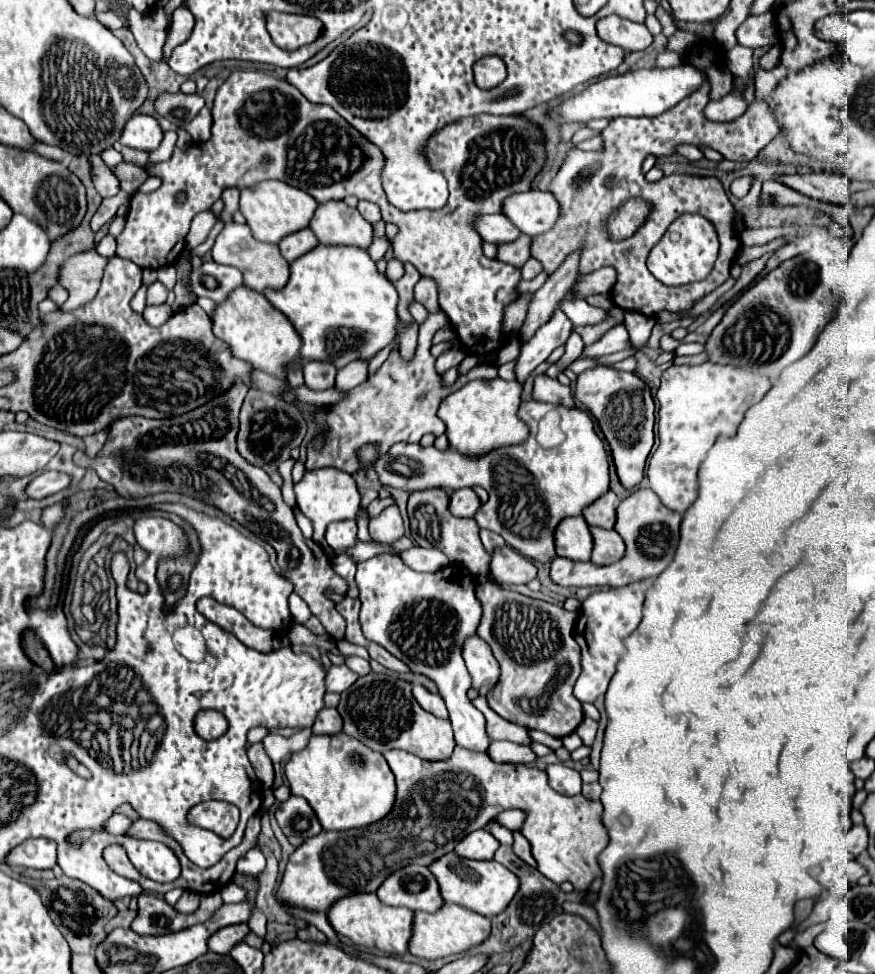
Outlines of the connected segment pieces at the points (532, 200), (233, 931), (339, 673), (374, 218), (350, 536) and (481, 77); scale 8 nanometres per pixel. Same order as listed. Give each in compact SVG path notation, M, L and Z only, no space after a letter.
M530 190L506 198L502 212L522 230L522 234L538 236L554 228L560 218L560 204L550 192Z
M246 924L226 926L226 928L220 928L216 934L210 936L208 946L216 954L228 954L232 950L232 946L236 946L238 942L242 942L248 934L250 934L250 928Z
M346 664L330 666L328 674L326 674L326 690L328 692L344 692L356 680L358 680L358 674L354 674Z
M358 202L358 210L372 224L380 220L380 208L376 204L372 204L372 202Z
M356 520L350 522L332 522L326 530L326 542L334 548L334 550L348 550L352 546L356 546L358 542L358 526Z
M482 58L478 64L474 64L474 80L478 88L490 90L496 88L507 77L506 66L500 58Z

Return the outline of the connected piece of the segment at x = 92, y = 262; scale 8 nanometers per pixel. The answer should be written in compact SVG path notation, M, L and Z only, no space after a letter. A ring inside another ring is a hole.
M96 250L82 252L66 260L60 284L70 292L70 298L60 306L60 312L72 312L96 296L106 264L108 258L100 256Z

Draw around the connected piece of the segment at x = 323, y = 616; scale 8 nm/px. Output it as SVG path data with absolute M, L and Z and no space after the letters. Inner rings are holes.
M236 380L224 394L170 420L150 420L144 416L114 420L108 432L108 442L92 460L94 470L124 498L144 498L158 492L200 496L202 502L216 506L238 524L246 526L276 550L278 566L282 574L292 580L294 592L308 604L312 614L320 618L326 632L334 640L342 640L344 618L338 614L336 604L326 598L326 590L332 588L336 594L344 594L348 590L346 582L334 574L330 562L316 560L296 524L292 508L282 500L280 488L262 468L250 464L236 448L240 430L238 414L248 390L246 382ZM210 460L224 460L224 472L216 470ZM158 466L170 470L156 470Z

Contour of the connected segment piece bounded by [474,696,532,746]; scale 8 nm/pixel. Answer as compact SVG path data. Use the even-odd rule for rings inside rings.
M484 696L474 698L474 706L484 714L484 718L486 718L486 732L490 734L492 740L510 740L510 742L516 742L516 744L530 746L532 740L528 736L528 728L512 724L512 722L506 722L502 716L498 716L488 706L488 702L486 702Z

